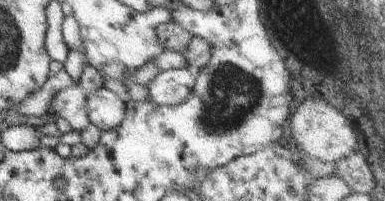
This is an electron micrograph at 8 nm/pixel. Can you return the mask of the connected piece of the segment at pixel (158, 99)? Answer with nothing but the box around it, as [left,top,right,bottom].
[145,68,195,107]

